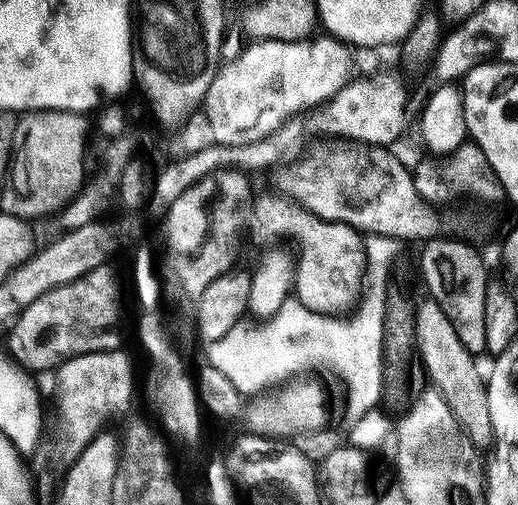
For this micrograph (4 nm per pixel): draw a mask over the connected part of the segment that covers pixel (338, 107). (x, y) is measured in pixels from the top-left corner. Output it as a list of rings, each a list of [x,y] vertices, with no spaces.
[[[382,71],[374,74],[373,77],[351,78],[344,88],[340,89],[340,91],[338,91],[330,100],[326,101],[325,104],[326,109],[324,109],[324,111],[330,111],[330,117],[328,117],[328,121],[322,121],[322,129],[328,129],[328,137],[332,139],[336,139],[337,137],[348,137],[344,139],[349,139],[351,142],[359,144],[383,145],[388,147],[394,144],[392,142],[401,137],[408,125],[408,91],[406,89],[406,81],[403,75],[398,71]]]

